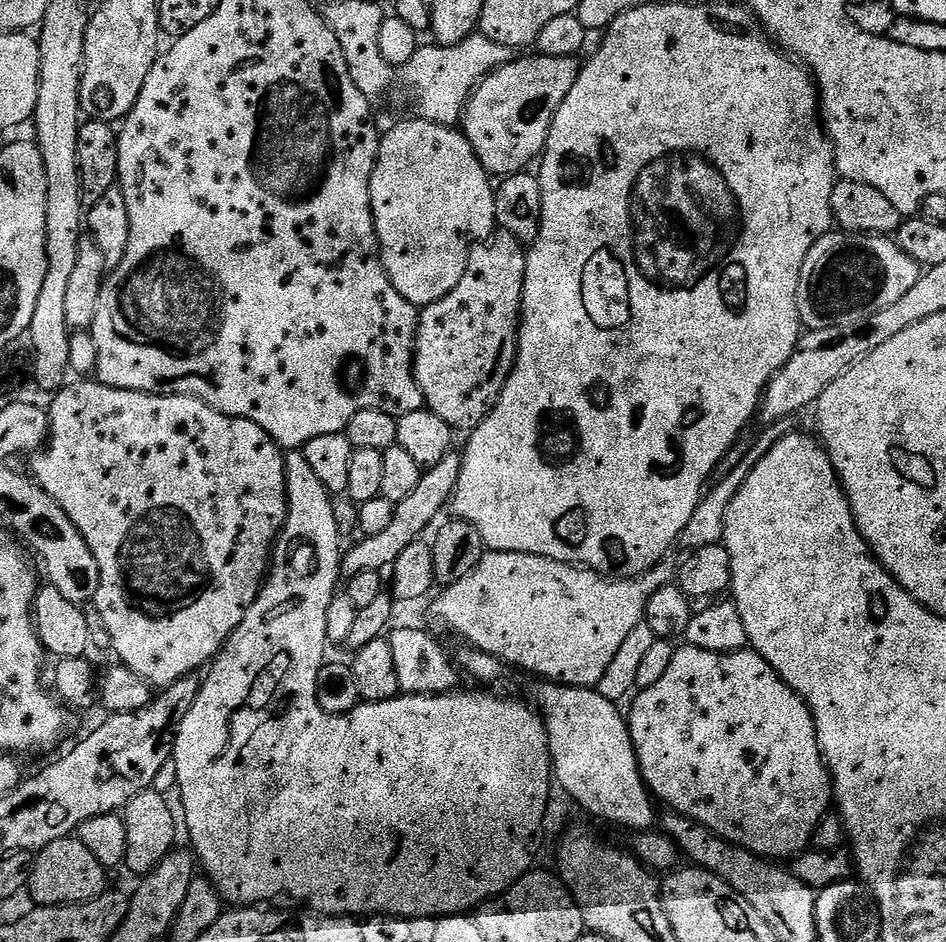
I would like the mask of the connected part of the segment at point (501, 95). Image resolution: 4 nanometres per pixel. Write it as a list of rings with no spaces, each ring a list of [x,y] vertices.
[[[531,55],[521,60],[509,59],[489,72],[473,88],[464,108],[464,137],[470,142],[478,162],[496,178],[525,171],[528,163],[543,153],[554,114],[566,94],[570,94],[570,86],[574,86],[582,67],[575,56]]]

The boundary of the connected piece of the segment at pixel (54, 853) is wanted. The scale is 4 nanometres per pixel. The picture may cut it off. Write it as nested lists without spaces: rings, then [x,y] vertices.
[[[79,838],[55,840],[35,853],[27,891],[32,892],[31,903],[36,906],[86,904],[105,891],[104,876],[106,869],[98,862],[98,858],[94,858],[94,854],[90,854],[90,850],[86,850]]]

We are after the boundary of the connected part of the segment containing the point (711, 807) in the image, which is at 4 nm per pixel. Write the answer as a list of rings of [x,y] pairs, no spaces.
[[[691,646],[677,647],[674,662],[670,662],[665,676],[659,682],[654,682],[654,686],[641,688],[635,694],[637,696],[632,700],[632,709],[627,709],[626,712],[628,729],[632,735],[636,757],[640,763],[640,773],[644,776],[644,782],[648,785],[649,792],[659,803],[661,800],[662,803],[669,804],[672,807],[669,809],[673,813],[697,820],[714,834],[718,834],[724,840],[729,840],[740,848],[750,850],[756,856],[765,858],[789,856],[792,858],[805,851],[812,844],[812,835],[818,822],[822,822],[822,818],[834,804],[832,774],[820,752],[818,734],[808,704],[789,684],[782,682],[778,673],[757,652],[751,650],[711,652],[710,650],[698,650]]]

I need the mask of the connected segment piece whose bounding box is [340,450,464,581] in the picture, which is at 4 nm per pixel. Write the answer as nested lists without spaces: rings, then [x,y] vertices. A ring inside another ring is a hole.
[[[453,450],[446,454],[446,458],[442,458],[442,462],[438,462],[433,468],[427,469],[420,477],[418,487],[408,497],[402,498],[400,504],[396,505],[394,518],[389,523],[388,529],[377,536],[360,538],[360,541],[349,552],[347,549],[343,553],[340,561],[341,577],[347,581],[354,578],[354,574],[362,574],[365,570],[383,573],[385,570],[391,569],[398,558],[398,554],[402,554],[402,550],[406,550],[406,546],[410,546],[416,540],[421,539],[425,535],[423,532],[428,527],[431,529],[437,523],[436,515],[443,508],[449,507],[452,497],[456,495],[458,478],[463,465],[461,453]]]

